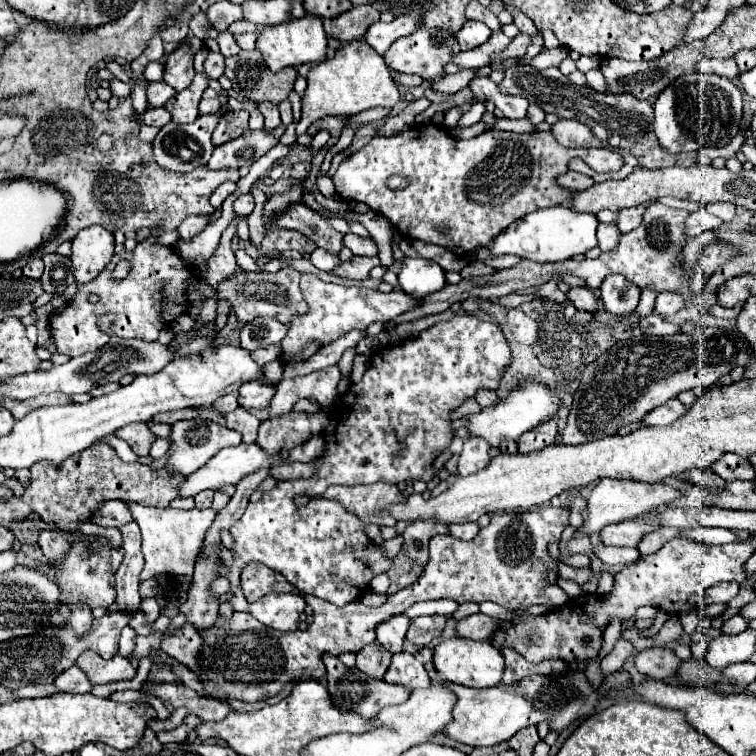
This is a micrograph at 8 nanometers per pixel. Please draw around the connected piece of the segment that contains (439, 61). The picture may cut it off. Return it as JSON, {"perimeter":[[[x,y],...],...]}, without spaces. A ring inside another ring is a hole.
{"perimeter":[[[418,29],[414,35],[398,39],[384,59],[390,69],[408,75],[420,75],[426,81],[442,77],[442,67],[452,57],[452,45],[456,43],[450,31],[442,29]]]}

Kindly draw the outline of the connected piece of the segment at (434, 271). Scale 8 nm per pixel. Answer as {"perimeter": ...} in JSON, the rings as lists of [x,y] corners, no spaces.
{"perimeter":[[[406,257],[402,261],[398,279],[400,279],[400,287],[414,297],[424,297],[424,295],[436,293],[446,285],[442,267],[430,259]]]}

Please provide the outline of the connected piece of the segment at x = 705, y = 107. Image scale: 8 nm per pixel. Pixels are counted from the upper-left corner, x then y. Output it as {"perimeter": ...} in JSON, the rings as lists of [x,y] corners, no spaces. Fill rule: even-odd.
{"perimeter":[[[686,73],[662,91],[654,101],[654,131],[670,153],[688,153],[702,147],[724,147],[738,133],[742,119],[742,91],[726,77]]]}

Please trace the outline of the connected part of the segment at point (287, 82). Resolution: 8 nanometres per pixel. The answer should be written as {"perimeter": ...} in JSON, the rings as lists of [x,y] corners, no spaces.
{"perimeter":[[[258,49],[242,51],[240,55],[226,59],[224,75],[232,81],[232,89],[236,89],[242,97],[258,103],[280,103],[288,99],[296,81],[294,67],[286,67],[280,73],[272,73],[266,67]]]}

